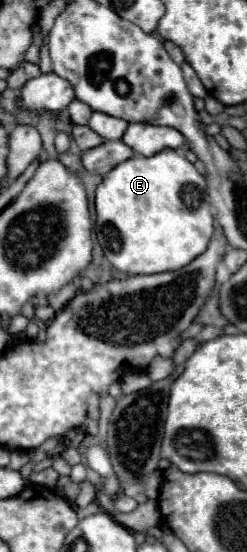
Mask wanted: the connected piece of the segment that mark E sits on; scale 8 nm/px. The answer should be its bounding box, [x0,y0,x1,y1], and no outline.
[96,150,214,274]

